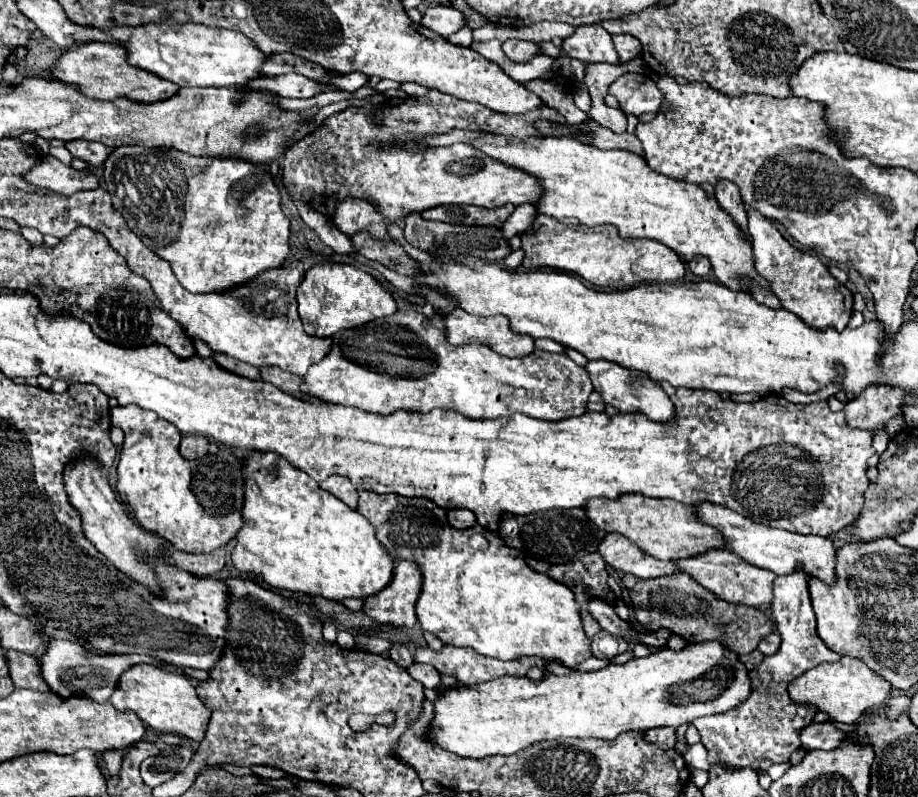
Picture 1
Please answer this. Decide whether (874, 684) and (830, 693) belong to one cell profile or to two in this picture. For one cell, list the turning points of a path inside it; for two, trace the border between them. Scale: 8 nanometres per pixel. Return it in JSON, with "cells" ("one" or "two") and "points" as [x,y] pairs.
{"cells":"one","points":[[855,690]]}

